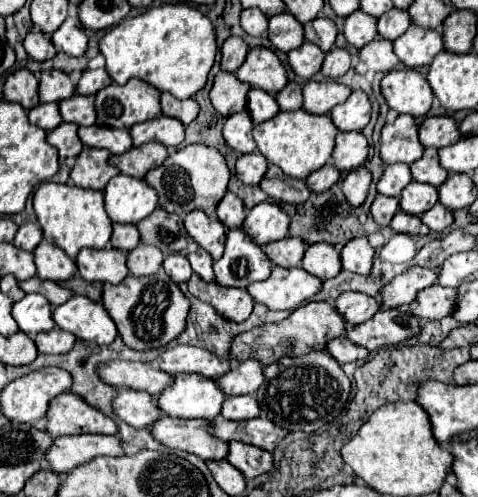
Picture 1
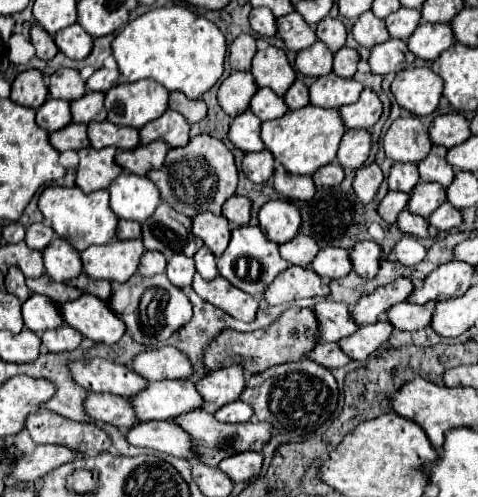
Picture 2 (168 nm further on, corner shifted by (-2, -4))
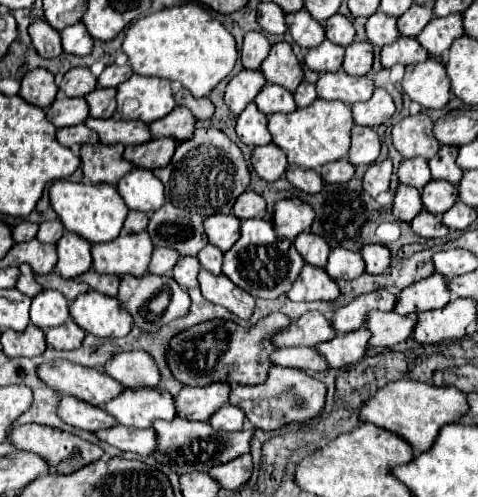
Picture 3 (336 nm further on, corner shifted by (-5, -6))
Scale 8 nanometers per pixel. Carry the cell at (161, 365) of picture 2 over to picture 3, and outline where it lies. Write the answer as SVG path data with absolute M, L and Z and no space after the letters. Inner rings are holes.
M132 350L132 352L120 352L114 354L102 368L104 374L114 378L126 388L138 388L138 386L158 386L160 374L156 368L156 362L150 354L144 350Z

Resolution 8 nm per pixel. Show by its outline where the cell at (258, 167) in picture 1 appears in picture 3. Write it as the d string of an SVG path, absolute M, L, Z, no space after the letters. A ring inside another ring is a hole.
M272 142L266 146L254 148L250 162L252 162L254 170L260 174L260 178L264 178L268 182L278 180L288 168L286 154L282 150L278 150L278 146L274 146Z

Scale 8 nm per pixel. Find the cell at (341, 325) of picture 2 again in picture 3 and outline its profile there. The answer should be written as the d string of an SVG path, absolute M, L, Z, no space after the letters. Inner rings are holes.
M308 312L294 320L288 328L278 332L272 338L276 348L286 346L316 346L320 342L328 342L334 338L334 330L330 330L330 320L326 320L320 312Z

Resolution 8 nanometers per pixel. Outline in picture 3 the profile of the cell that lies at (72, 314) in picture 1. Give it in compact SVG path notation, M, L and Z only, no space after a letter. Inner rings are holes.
M96 290L80 294L70 304L70 314L82 330L100 338L120 338L132 328L132 316L122 308L118 298Z

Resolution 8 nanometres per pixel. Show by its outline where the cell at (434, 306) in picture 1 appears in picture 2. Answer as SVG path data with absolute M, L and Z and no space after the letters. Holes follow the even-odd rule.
M431 300L427 304L411 304L411 302L401 302L391 308L391 312L385 314L385 318L397 328L397 330L421 330L431 326L431 318L435 312L437 300Z

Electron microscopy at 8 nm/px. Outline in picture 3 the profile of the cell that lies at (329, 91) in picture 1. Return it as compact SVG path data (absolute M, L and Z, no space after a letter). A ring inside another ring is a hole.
M344 70L324 72L316 82L318 96L322 100L342 100L348 104L364 102L374 92L374 82L366 76L350 76Z

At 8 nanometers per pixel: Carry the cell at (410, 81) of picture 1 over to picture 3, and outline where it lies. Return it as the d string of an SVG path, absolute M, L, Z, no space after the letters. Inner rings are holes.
M436 58L406 66L402 88L424 108L444 108L450 100L450 78L446 66Z

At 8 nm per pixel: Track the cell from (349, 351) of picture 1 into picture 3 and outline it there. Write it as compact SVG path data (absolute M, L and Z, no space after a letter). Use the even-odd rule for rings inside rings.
M280 348L274 354L270 354L272 366L284 366L284 368L298 368L308 374L328 370L326 362L314 354L312 348Z

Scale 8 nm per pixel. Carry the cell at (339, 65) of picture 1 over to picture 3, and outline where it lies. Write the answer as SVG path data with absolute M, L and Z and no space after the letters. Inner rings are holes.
M354 42L346 48L346 58L344 58L344 70L352 76L364 76L370 72L374 62L372 54L372 44L370 42Z

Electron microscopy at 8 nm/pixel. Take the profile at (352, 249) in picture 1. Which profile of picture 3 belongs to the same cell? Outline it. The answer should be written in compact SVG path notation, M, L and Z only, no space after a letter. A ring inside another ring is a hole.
M366 244L362 248L368 274L382 274L390 266L390 250L384 244Z

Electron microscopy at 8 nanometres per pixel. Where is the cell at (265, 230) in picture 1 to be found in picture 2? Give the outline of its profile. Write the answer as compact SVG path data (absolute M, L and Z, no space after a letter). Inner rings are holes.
M269 200L259 210L259 226L269 240L283 244L299 232L301 216L295 204L287 200Z

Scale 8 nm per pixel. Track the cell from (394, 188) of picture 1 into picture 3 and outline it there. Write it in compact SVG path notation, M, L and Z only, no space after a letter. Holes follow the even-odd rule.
M426 158L404 160L398 168L398 178L400 178L402 184L408 184L408 186L414 186L414 188L422 190L432 180L428 160Z

